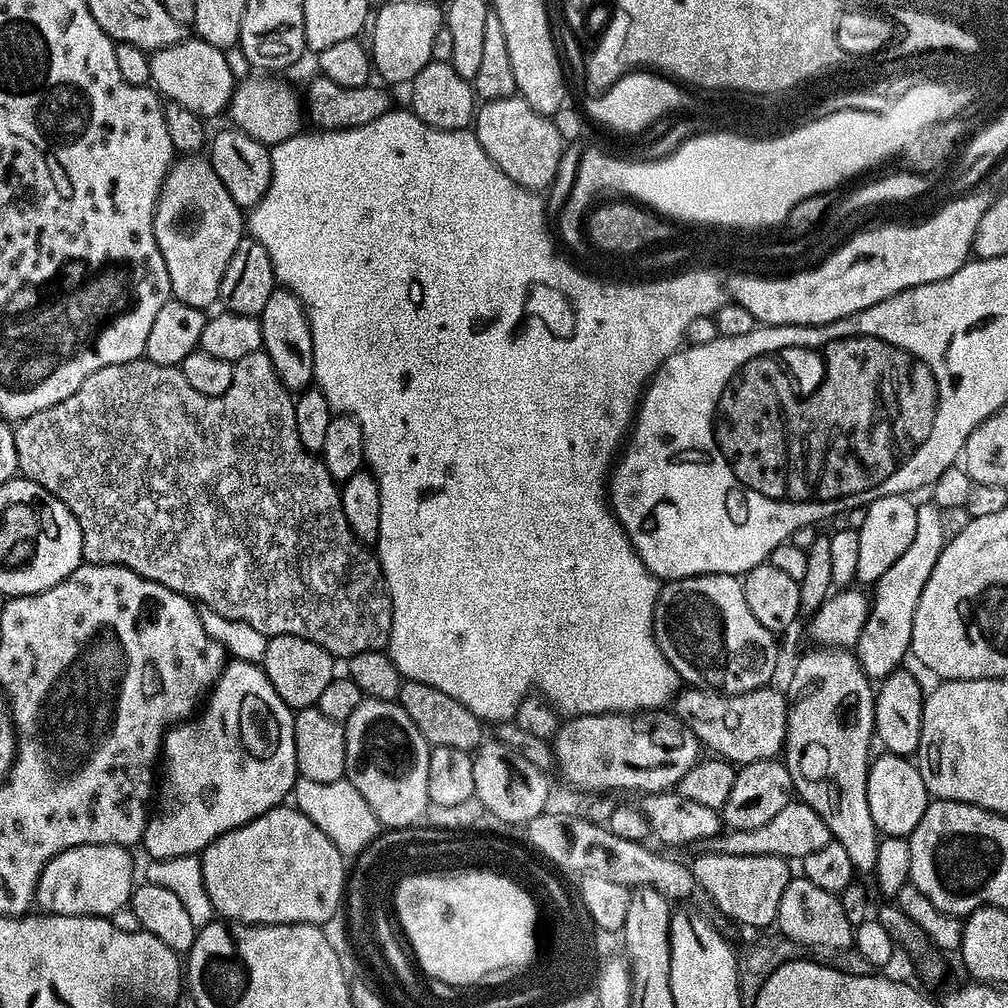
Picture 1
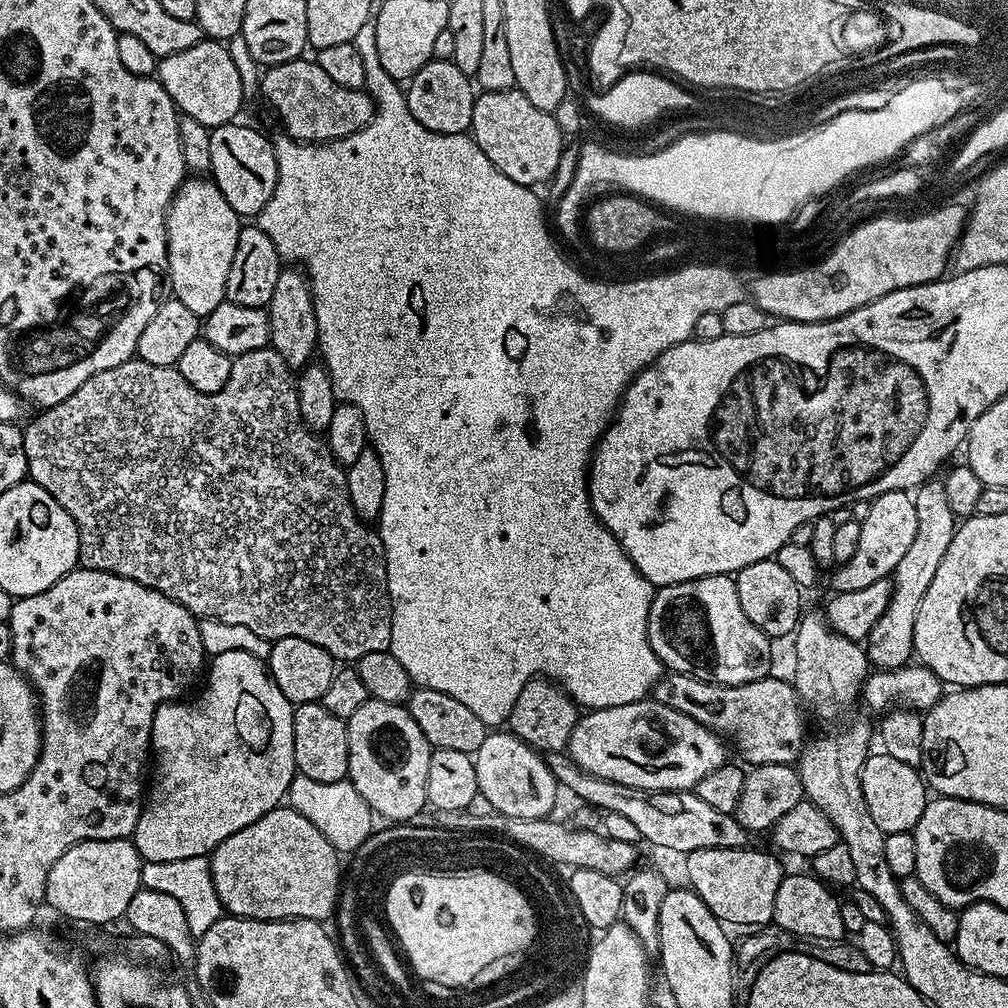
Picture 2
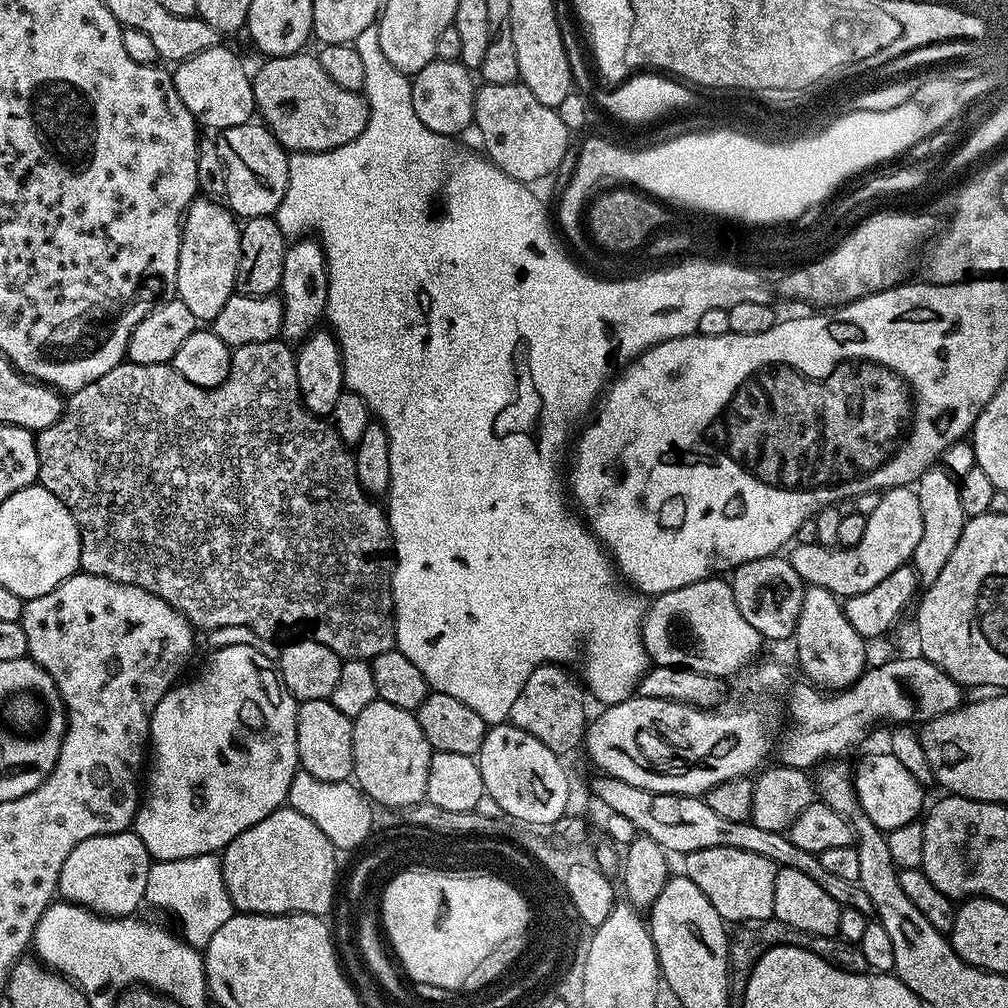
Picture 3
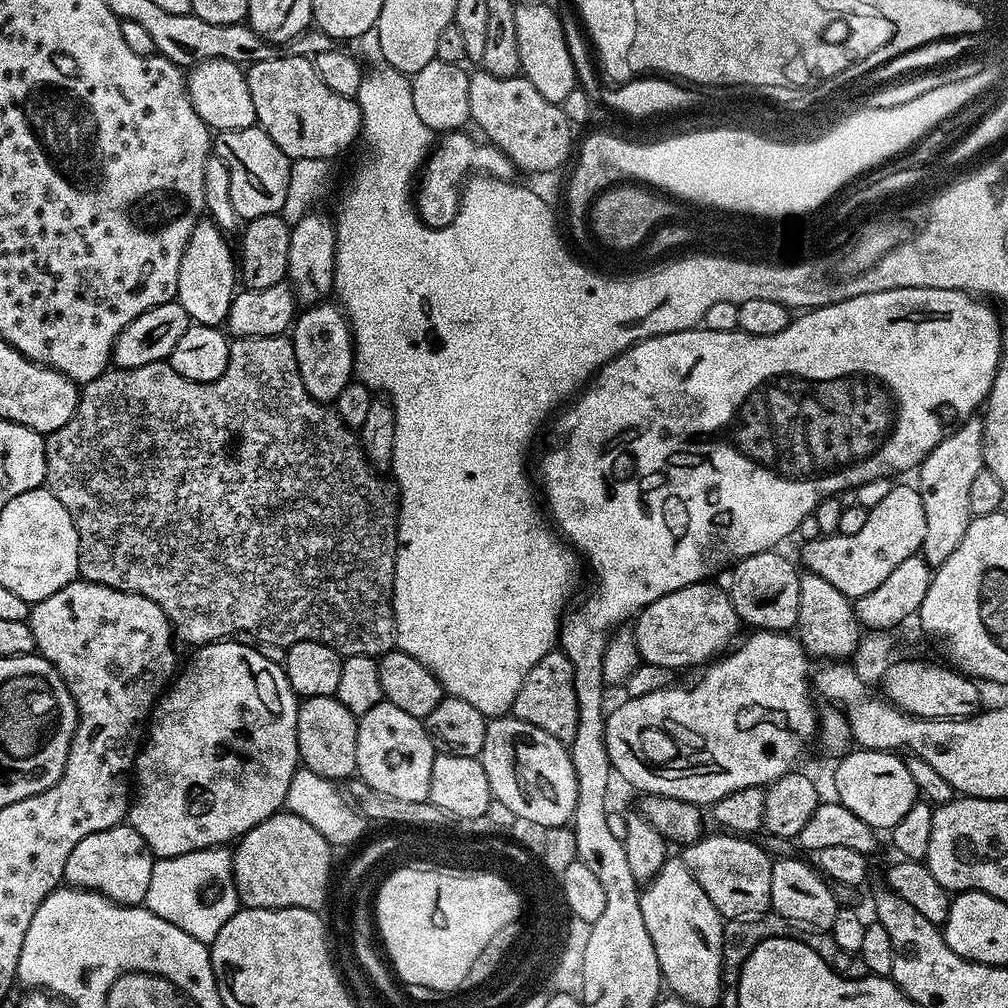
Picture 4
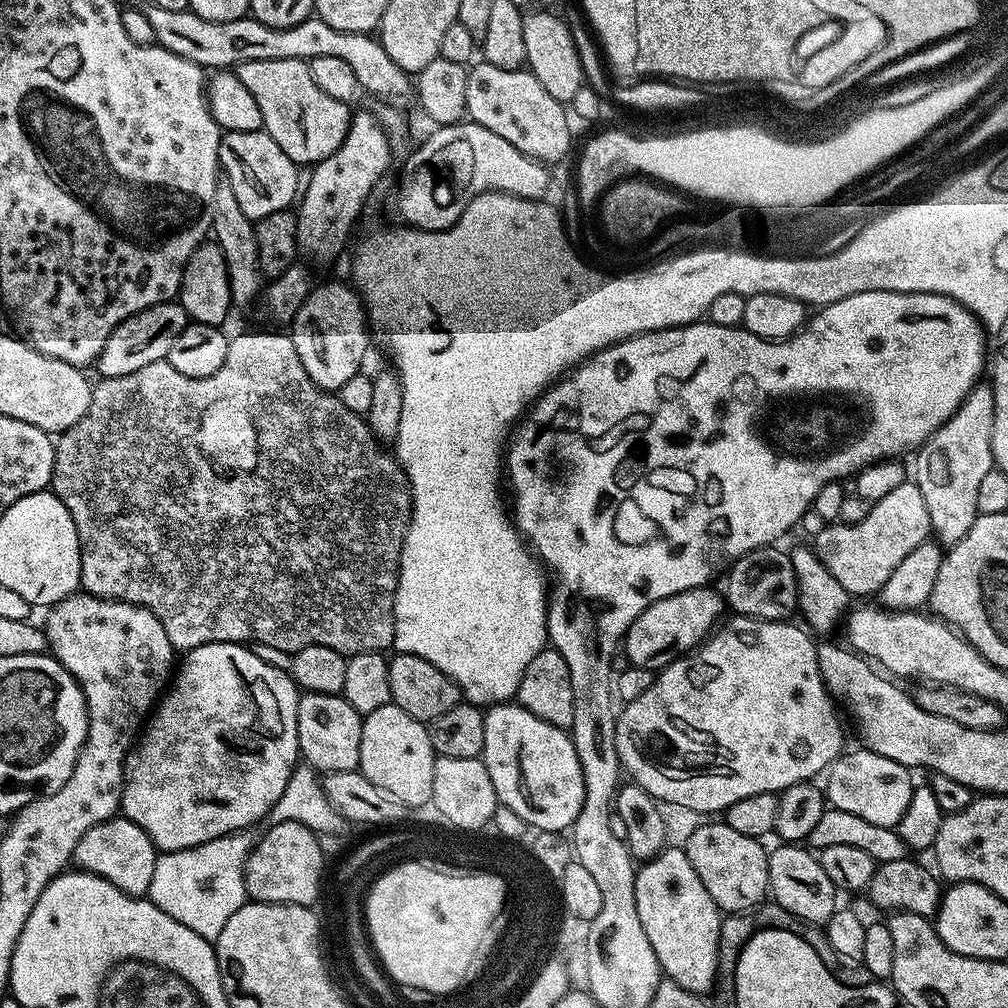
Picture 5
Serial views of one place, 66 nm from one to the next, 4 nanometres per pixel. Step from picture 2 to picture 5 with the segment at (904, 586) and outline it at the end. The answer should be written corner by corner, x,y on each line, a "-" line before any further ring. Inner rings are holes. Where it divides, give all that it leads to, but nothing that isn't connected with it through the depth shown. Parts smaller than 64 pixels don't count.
981,382
970,390
953,416
915,453
914,483
918,490
922,490
926,514
930,514
931,535
941,545
957,544
974,526
978,515
978,485
994,466
990,446
993,430
994,394
987,383

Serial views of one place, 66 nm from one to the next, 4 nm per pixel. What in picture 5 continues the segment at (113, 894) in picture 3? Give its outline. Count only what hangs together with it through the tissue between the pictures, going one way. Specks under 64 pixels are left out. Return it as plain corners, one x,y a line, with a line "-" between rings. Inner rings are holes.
117,814
111,820
94,826
94,830
86,830
72,859
77,869
106,878
128,896
143,897
150,886
150,878
154,878
157,855
158,850
146,830
127,820
124,815

